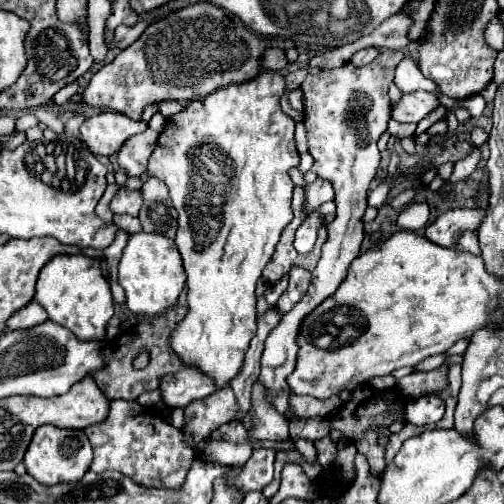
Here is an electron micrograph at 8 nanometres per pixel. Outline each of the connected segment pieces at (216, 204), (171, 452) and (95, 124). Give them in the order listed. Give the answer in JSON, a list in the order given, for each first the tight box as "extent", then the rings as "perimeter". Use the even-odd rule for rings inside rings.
[{"extent":[148,71,300,387],"perimeter":[[[260,71],[258,77],[254,77],[252,81],[246,81],[246,83],[240,83],[240,85],[230,85],[230,87],[224,87],[224,89],[218,89],[216,93],[208,95],[208,97],[202,97],[202,99],[196,99],[196,101],[190,101],[184,105],[182,111],[174,113],[172,117],[168,117],[166,121],[166,127],[164,131],[160,133],[160,139],[158,139],[158,145],[154,149],[154,153],[150,155],[150,163],[148,163],[148,177],[160,177],[160,181],[166,183],[168,191],[170,191],[170,199],[174,203],[174,209],[178,211],[178,233],[176,233],[176,245],[178,245],[178,251],[182,255],[182,261],[184,261],[184,269],[186,269],[186,275],[188,275],[188,281],[186,281],[186,287],[188,287],[188,313],[186,317],[178,323],[178,327],[174,329],[172,337],[170,337],[170,343],[172,343],[172,349],[174,353],[190,367],[198,367],[202,369],[204,373],[208,373],[210,377],[216,379],[216,385],[218,387],[226,387],[228,381],[240,371],[242,367],[242,361],[244,361],[244,355],[248,351],[248,345],[250,345],[250,339],[256,335],[256,283],[262,275],[262,269],[266,267],[266,263],[270,261],[272,253],[274,253],[274,247],[280,239],[280,233],[282,229],[292,221],[292,207],[290,207],[290,201],[292,201],[292,189],[294,189],[294,183],[288,175],[290,169],[298,167],[300,163],[300,155],[296,151],[296,143],[294,143],[294,121],[284,115],[284,111],[280,109],[280,97],[282,93],[286,91],[286,79],[284,75],[280,75],[278,71]]]},{"extent":[84,401,196,489],"perimeter":[[[112,401],[108,419],[100,425],[84,429],[84,433],[94,449],[90,471],[120,471],[148,489],[180,489],[196,457],[196,451],[186,445],[180,429],[172,427],[166,419],[150,413],[136,401]]]},{"extent":[82,111,148,157],"perimeter":[[[102,111],[88,117],[82,127],[82,141],[94,155],[110,157],[120,151],[122,143],[148,129],[146,121],[132,121],[132,117],[118,111]]]}]

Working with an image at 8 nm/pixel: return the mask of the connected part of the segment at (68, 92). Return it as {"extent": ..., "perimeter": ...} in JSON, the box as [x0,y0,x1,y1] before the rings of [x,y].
{"extent":[54,83,78,105],"perimeter":[[[72,83],[72,85],[66,85],[64,89],[60,89],[58,93],[56,93],[56,97],[54,97],[54,103],[56,105],[64,105],[74,93],[78,91],[78,83]]]}

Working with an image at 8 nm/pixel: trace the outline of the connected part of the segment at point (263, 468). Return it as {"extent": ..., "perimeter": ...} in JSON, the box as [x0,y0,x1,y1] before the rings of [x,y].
{"extent":[234,449,274,493],"perimeter":[[[258,449],[246,463],[240,473],[240,477],[234,479],[234,485],[238,485],[244,493],[254,489],[264,489],[274,475],[274,449]]]}

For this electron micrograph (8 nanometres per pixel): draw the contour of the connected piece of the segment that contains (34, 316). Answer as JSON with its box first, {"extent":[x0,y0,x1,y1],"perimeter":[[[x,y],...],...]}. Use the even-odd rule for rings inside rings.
{"extent":[8,301,48,329],"perimeter":[[[30,301],[24,309],[12,315],[12,319],[8,321],[8,329],[32,329],[44,323],[46,319],[48,319],[48,313],[36,301]]]}

